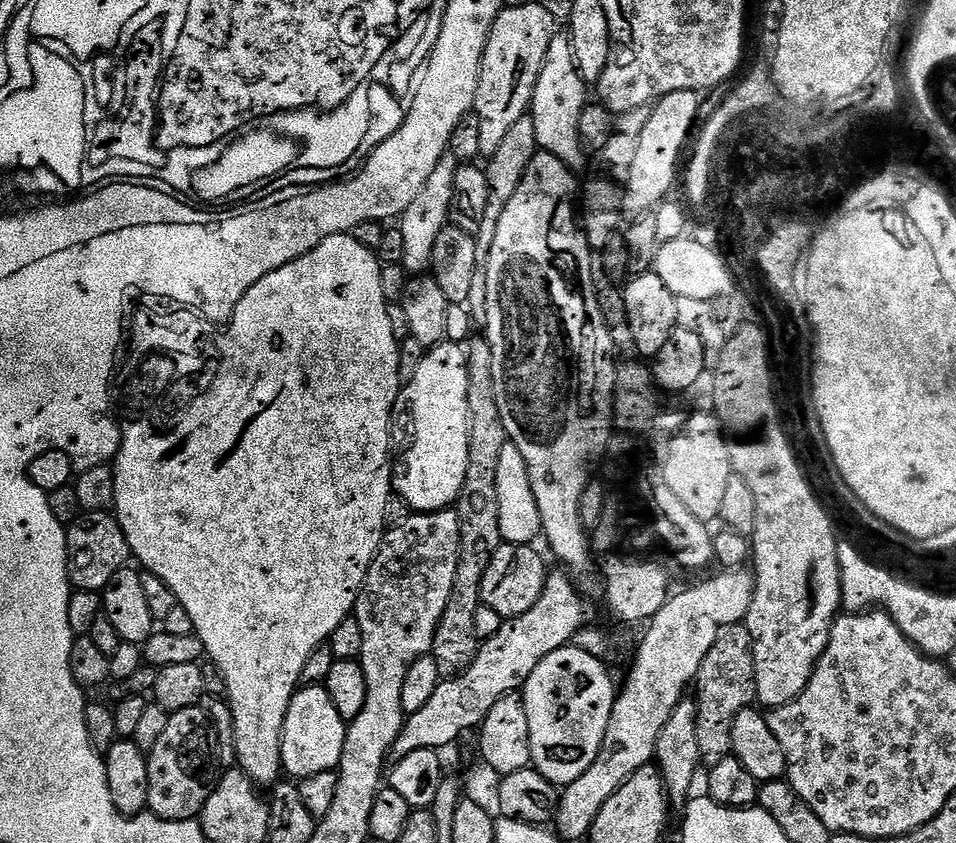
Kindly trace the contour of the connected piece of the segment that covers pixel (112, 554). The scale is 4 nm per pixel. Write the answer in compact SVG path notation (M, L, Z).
M84 512L67 525L68 579L73 589L100 592L129 563L128 539L115 515L107 512Z

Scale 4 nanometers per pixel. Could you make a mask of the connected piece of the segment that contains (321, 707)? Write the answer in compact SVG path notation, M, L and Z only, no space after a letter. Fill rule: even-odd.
M304 686L292 695L288 713L284 719L282 734L283 771L297 781L310 778L310 774L322 774L340 767L342 750L346 742L348 729L346 721L338 714L334 702L330 702L330 694L323 686Z

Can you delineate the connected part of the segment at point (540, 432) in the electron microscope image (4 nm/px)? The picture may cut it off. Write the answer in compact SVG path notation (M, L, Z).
M537 151L518 190L514 190L514 198L510 198L510 202L506 202L506 210L502 210L502 218L498 218L498 234L494 234L494 250L490 254L490 267L486 274L486 310L488 311L486 339L492 347L494 398L498 398L498 414L502 414L502 426L506 426L506 434L510 443L518 446L518 450L522 450L522 458L526 458L530 486L534 490L534 502L538 502L543 539L548 539L553 554L565 564L563 567L565 569L573 568L573 570L568 570L576 573L584 572L588 568L590 536L582 522L580 503L589 480L594 476L592 463L600 455L605 455L610 437L614 432L614 397L618 364L617 361L612 361L612 356L614 357L612 339L606 330L606 322L602 318L602 310L596 297L596 279L592 277L594 252L588 247L588 239L584 236L581 225L578 223L578 188L576 192L576 180L572 176L575 176L573 169L567 168L562 161L554 158L554 154Z

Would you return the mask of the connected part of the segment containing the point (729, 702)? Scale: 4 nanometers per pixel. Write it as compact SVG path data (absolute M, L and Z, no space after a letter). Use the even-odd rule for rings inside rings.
M738 623L722 630L718 642L710 646L710 654L702 662L696 675L694 699L698 706L698 750L705 765L722 762L732 755L732 727L734 718L744 708L753 707L756 700L756 675L750 630Z

